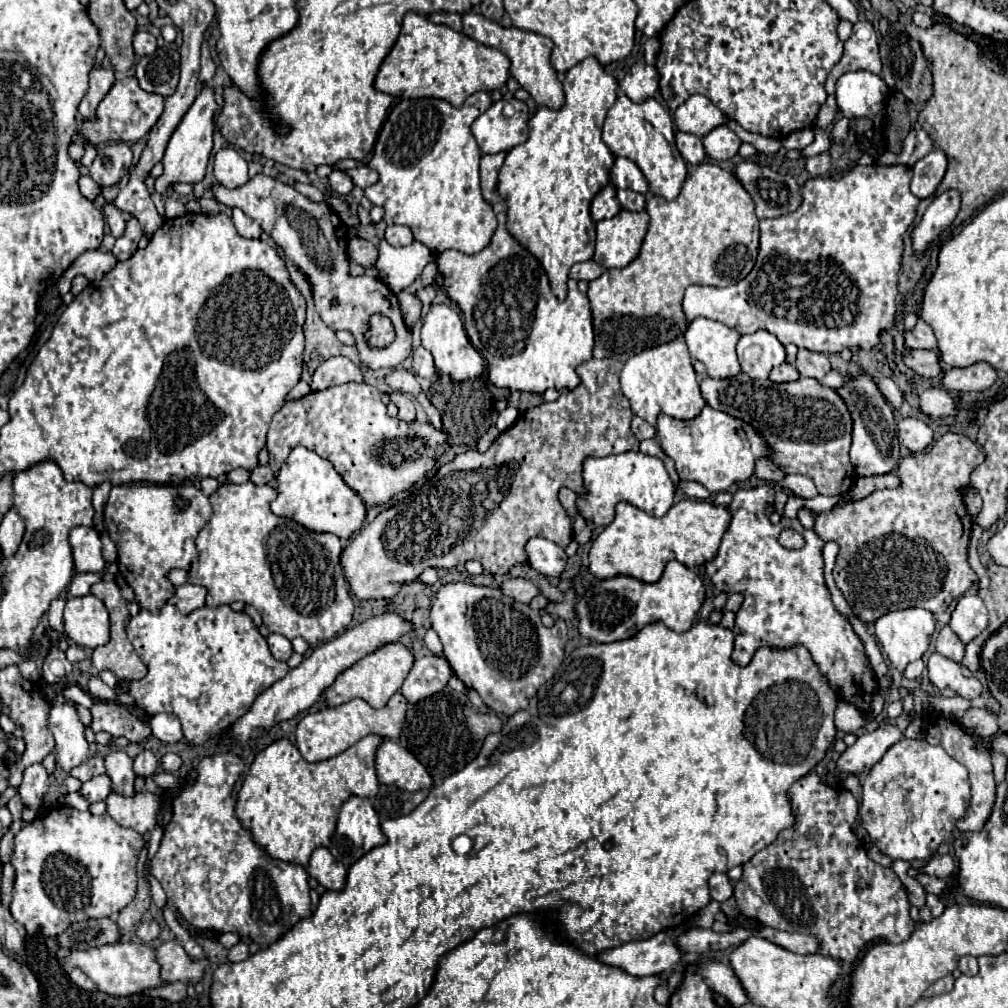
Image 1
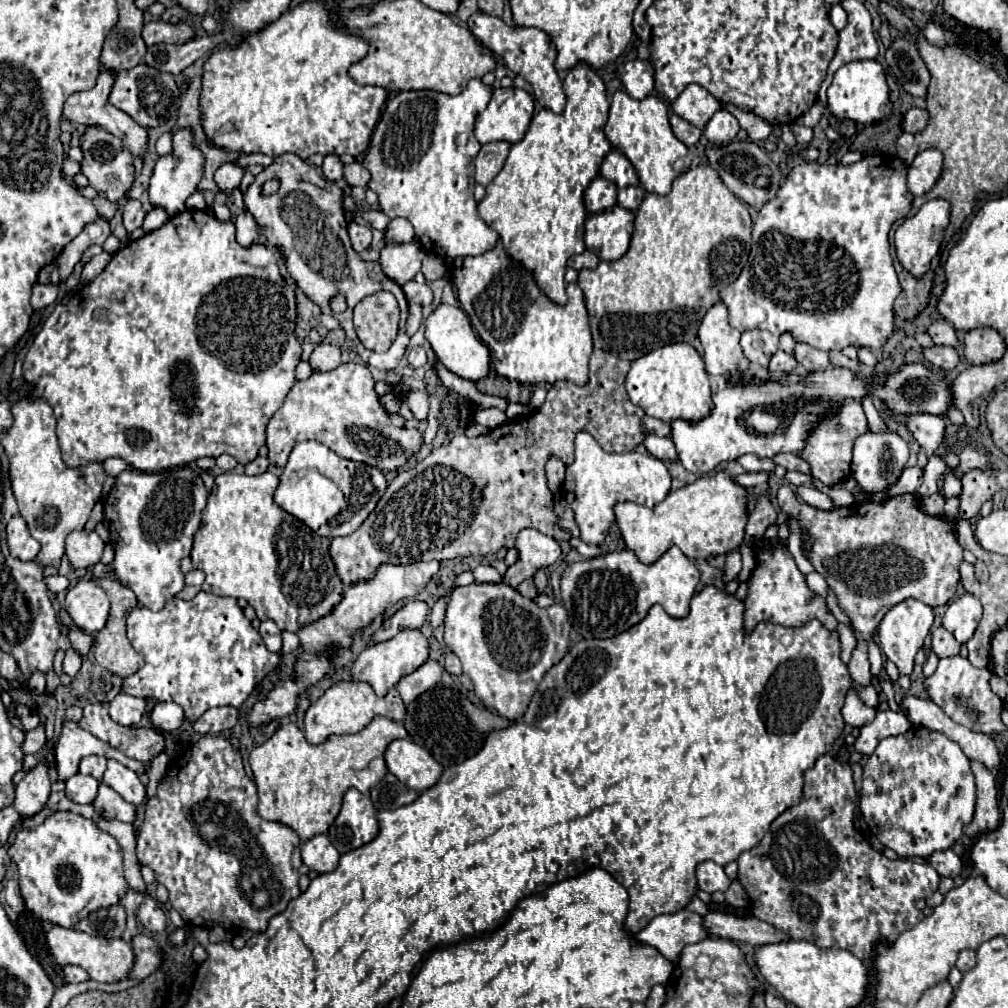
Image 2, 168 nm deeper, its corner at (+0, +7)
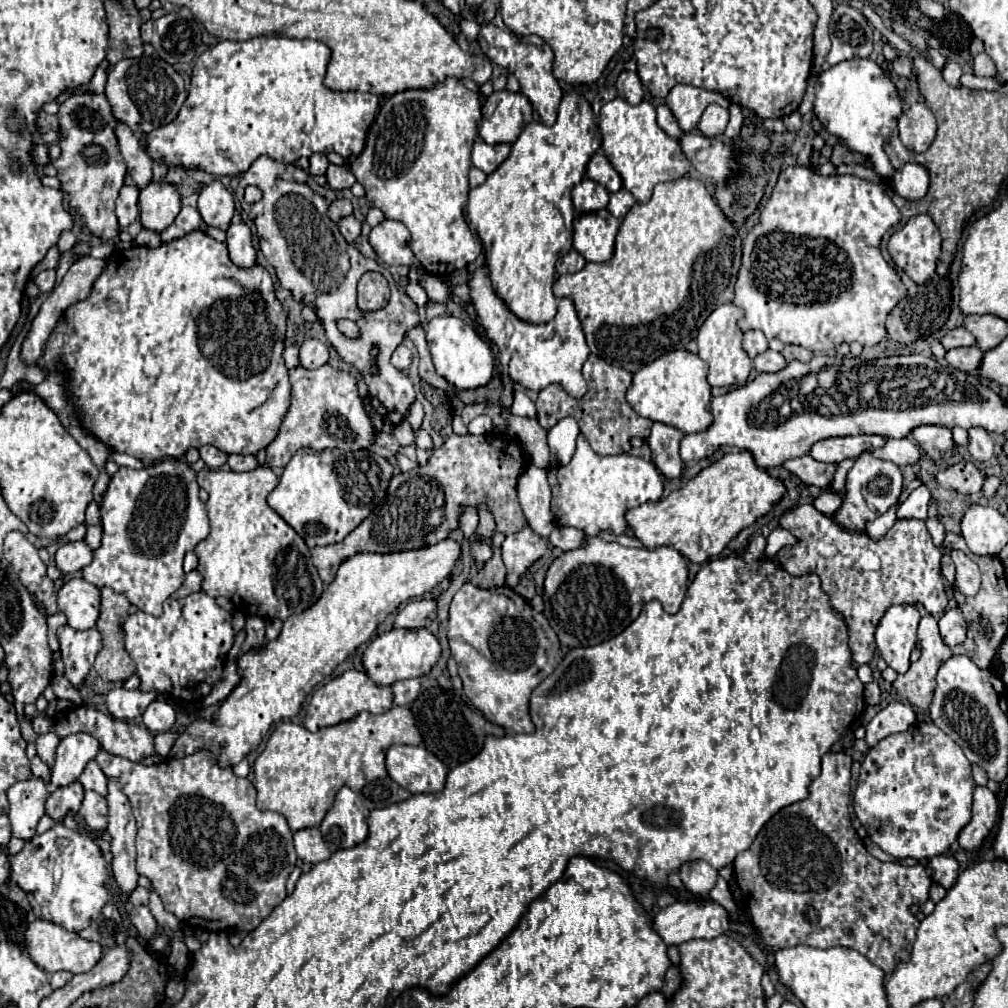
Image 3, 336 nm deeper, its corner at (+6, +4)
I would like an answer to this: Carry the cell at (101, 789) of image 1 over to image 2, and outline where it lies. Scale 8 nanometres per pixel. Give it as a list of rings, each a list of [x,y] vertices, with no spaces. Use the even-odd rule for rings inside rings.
[[[76,774],[66,780],[66,796],[78,804],[92,804],[98,794],[98,784],[94,776]]]

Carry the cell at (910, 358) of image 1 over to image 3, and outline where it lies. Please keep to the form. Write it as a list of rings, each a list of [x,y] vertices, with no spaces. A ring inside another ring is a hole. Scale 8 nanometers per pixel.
[[[958,347],[946,353],[946,361],[950,367],[970,371],[970,373],[976,373],[980,369],[982,357],[984,353],[980,351],[980,347]]]

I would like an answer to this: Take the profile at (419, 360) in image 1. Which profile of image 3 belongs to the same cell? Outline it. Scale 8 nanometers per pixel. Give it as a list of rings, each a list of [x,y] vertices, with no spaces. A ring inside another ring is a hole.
[[[400,345],[394,353],[392,353],[392,365],[396,367],[396,369],[408,369],[410,367],[410,363],[412,363],[412,353],[410,353],[410,349],[406,349],[404,345]]]

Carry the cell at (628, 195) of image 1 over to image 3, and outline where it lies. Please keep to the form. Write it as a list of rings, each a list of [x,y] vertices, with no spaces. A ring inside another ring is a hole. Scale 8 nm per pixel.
[[[620,189],[618,193],[612,193],[612,195],[610,195],[608,211],[610,211],[616,219],[622,219],[634,203],[636,203],[636,199],[634,199],[626,189]]]

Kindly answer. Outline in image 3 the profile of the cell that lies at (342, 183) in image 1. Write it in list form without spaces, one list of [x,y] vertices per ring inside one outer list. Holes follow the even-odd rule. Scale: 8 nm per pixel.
[[[322,153],[310,155],[310,167],[308,167],[310,175],[324,175],[326,169],[328,169],[328,159],[326,159],[326,155],[322,155]]]

